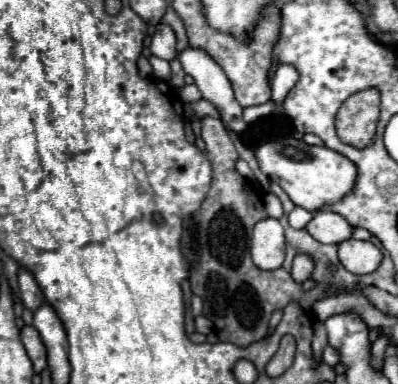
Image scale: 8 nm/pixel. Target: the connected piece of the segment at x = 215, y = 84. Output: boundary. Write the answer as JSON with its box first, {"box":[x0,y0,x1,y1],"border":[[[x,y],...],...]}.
{"box":[179,46,247,134],"border":[[[191,46],[179,54],[179,60],[183,64],[183,70],[193,76],[203,98],[219,110],[225,128],[237,134],[243,132],[247,128],[243,120],[243,108],[235,100],[231,82],[227,80],[219,64],[213,58],[209,58],[207,52]]]}

